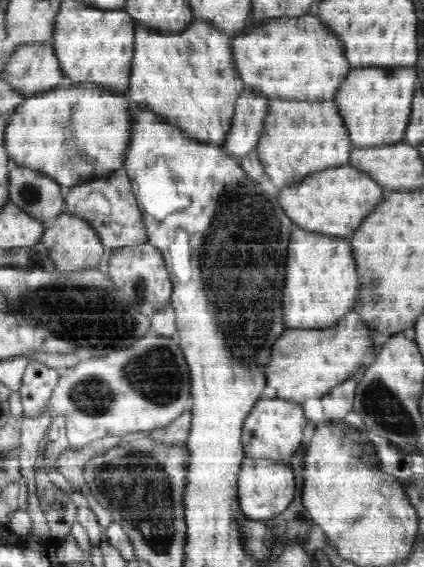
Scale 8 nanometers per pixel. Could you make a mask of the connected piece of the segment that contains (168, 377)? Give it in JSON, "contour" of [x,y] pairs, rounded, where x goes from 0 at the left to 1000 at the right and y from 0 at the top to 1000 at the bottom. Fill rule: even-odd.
{"contour":[[[363,586],[323,596],[316,607],[283,621],[259,621],[255,628],[226,635],[198,635],[156,649],[139,660],[137,677],[108,723],[94,734],[54,737],[45,772],[45,822],[52,843],[68,852],[83,840],[83,815],[90,783],[116,760],[120,744],[137,732],[160,734],[158,774],[170,794],[191,794],[222,776],[255,765],[283,769],[321,758],[387,755],[413,737],[450,723],[448,647],[415,593],[389,594]],[[165,769],[165,772],[160,772]]]}

